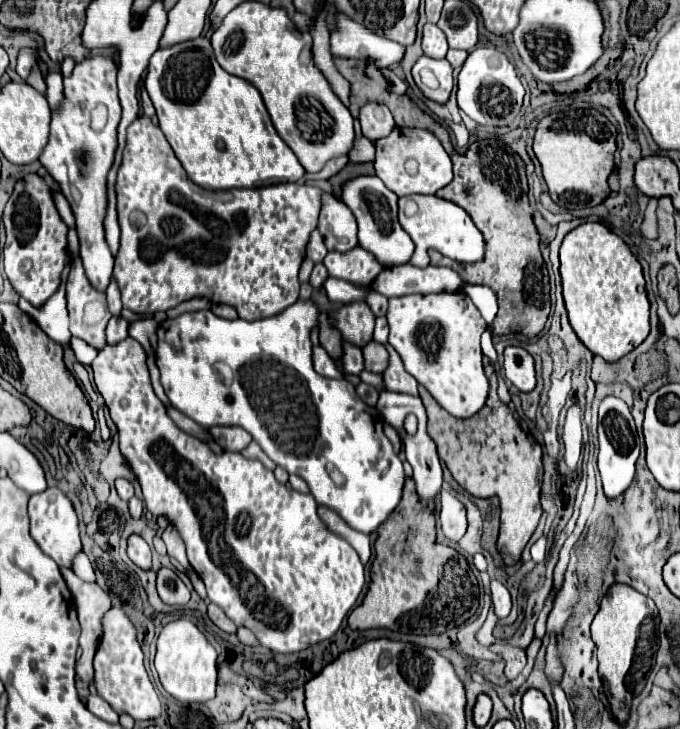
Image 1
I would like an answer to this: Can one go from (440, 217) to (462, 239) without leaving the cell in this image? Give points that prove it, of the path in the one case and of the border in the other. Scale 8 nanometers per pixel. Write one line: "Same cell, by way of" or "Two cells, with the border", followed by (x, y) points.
Same cell, by way of (467, 238)

